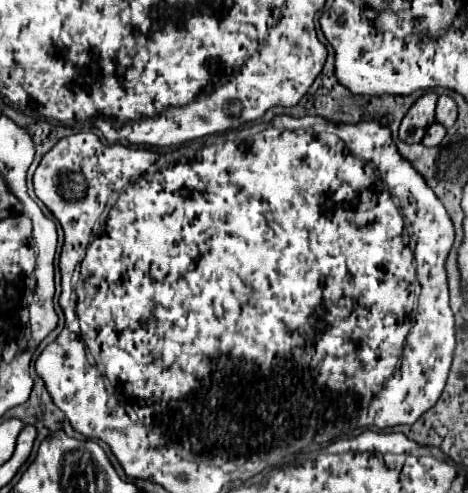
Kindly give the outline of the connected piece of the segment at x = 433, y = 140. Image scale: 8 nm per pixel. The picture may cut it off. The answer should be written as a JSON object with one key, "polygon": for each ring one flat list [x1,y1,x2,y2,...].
{"polygon":[[432,123,432,125,428,127,424,139,422,139,422,145,434,147,434,145,438,145,438,143,444,139,444,135,446,135,446,129,444,129,440,123]]}

